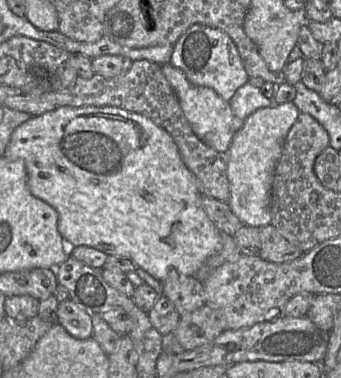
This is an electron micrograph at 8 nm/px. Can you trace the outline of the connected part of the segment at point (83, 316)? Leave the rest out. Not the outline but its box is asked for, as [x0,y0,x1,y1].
[58,298,93,339]

